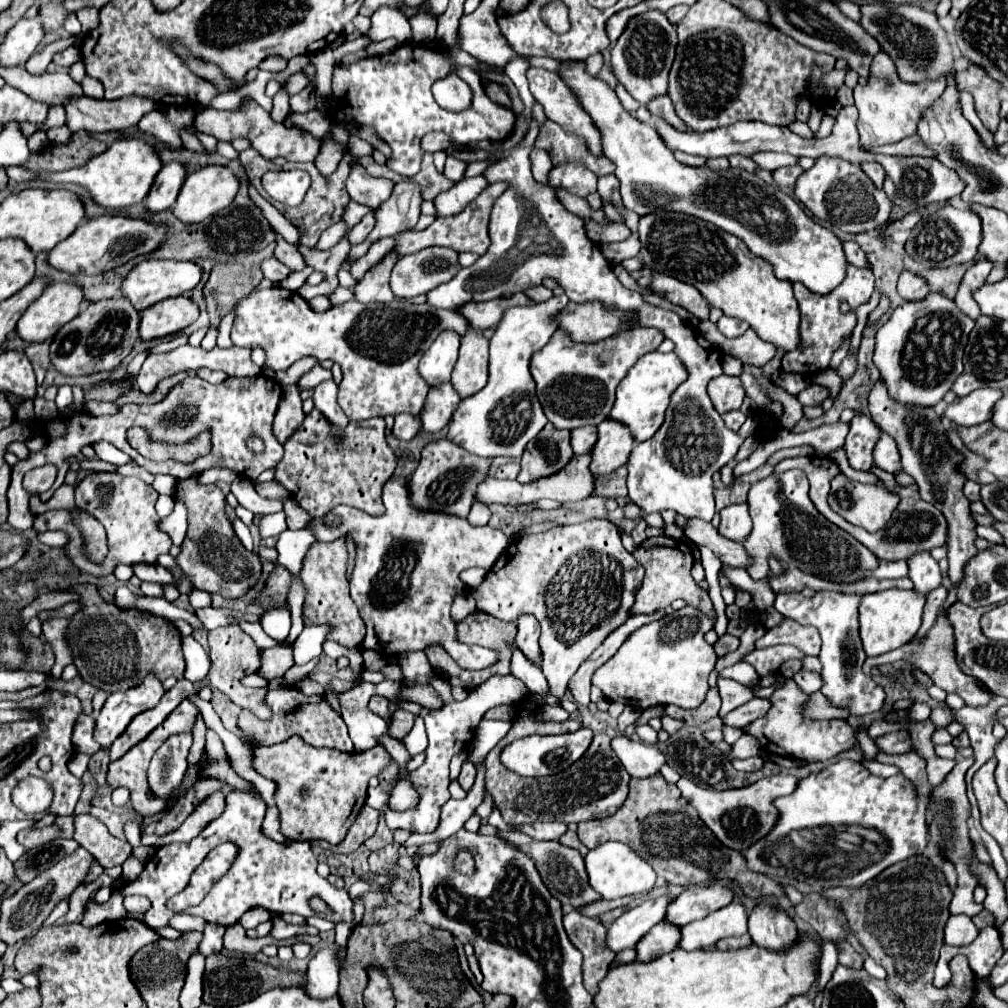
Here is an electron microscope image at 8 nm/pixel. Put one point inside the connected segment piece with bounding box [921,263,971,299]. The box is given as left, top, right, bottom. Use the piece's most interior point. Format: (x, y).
(947, 280)

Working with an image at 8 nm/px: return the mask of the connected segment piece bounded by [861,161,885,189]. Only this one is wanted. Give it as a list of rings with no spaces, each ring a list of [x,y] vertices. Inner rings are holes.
[[[865,161],[865,163],[861,163],[861,169],[869,175],[869,179],[871,179],[879,189],[883,187],[885,171],[883,171],[883,167],[881,167],[879,163],[875,163],[875,161]]]

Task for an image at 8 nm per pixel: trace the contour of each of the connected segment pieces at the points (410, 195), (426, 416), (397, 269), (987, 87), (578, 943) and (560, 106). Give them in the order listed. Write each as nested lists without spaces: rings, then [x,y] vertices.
[[[401,181],[393,187],[391,197],[375,211],[377,225],[367,235],[367,241],[379,241],[411,229],[421,215],[421,187],[411,181]]]
[[[449,381],[443,385],[431,387],[429,395],[425,399],[425,405],[419,413],[423,429],[429,433],[441,431],[451,421],[451,415],[455,413],[459,401],[461,401],[461,397],[457,395],[457,391],[453,389],[453,385]]]
[[[427,247],[397,261],[391,271],[389,287],[395,297],[409,299],[421,293],[429,293],[437,285],[451,281],[459,269],[457,253],[453,249]]]
[[[969,65],[967,71],[955,75],[959,91],[969,91],[975,99],[975,111],[991,133],[997,131],[999,125],[999,87],[997,81],[991,77],[985,77],[983,69],[977,69],[977,65]]]
[[[571,911],[563,917],[571,943],[583,953],[583,983],[591,995],[597,995],[599,981],[607,975],[615,953],[605,945],[607,925],[599,919]]]
[[[529,67],[527,79],[531,85],[533,97],[543,105],[547,119],[559,123],[567,133],[585,137],[587,145],[595,153],[603,153],[597,127],[593,125],[591,117],[579,107],[577,97],[573,97],[573,93],[565,89],[565,83],[561,81],[557,73],[551,73],[547,69]]]

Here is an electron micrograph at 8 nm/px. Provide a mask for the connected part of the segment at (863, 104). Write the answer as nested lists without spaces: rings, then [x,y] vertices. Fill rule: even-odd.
[[[879,53],[871,65],[871,77],[865,87],[855,87],[855,107],[859,111],[857,131],[861,137],[861,147],[879,147],[885,143],[901,141],[909,135],[917,133],[917,121],[925,107],[933,105],[937,97],[941,97],[945,89],[945,81],[925,81],[925,85],[905,85],[897,81],[897,73],[893,73],[893,61]],[[901,105],[901,119],[899,119]]]

